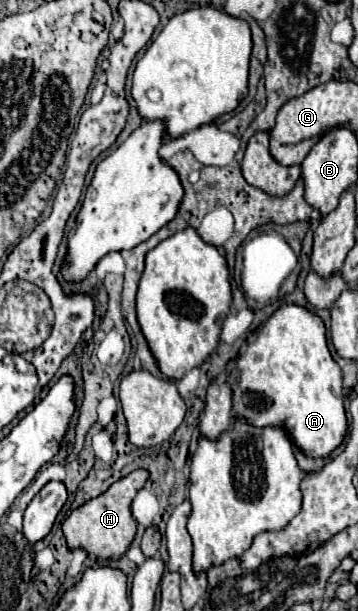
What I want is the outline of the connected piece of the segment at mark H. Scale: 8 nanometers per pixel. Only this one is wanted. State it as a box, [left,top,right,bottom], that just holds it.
[63,471,149,561]

